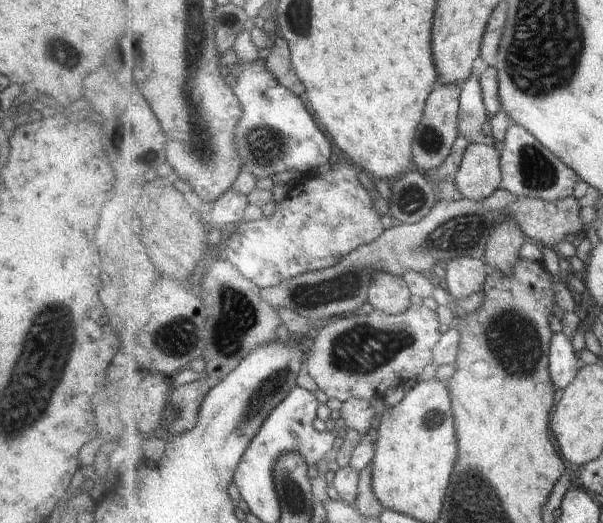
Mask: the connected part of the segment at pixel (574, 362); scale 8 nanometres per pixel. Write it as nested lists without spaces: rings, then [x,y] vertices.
[[[563,331],[554,333],[550,356],[550,372],[553,374],[554,382],[558,388],[565,391],[578,378],[584,365],[574,348],[573,339]]]

